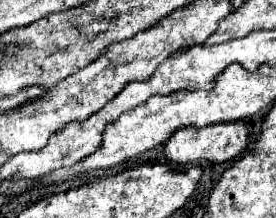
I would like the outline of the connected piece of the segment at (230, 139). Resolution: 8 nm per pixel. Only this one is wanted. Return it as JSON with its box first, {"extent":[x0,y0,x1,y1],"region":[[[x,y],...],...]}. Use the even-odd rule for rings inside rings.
{"extent":[165,121,251,165],"region":[[[245,121],[237,123],[213,123],[209,127],[183,127],[175,131],[169,141],[165,143],[165,157],[173,163],[185,165],[185,163],[201,163],[201,161],[211,161],[211,163],[223,163],[227,159],[235,159],[249,143],[251,131]]]}

